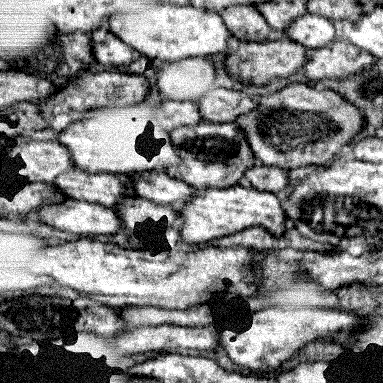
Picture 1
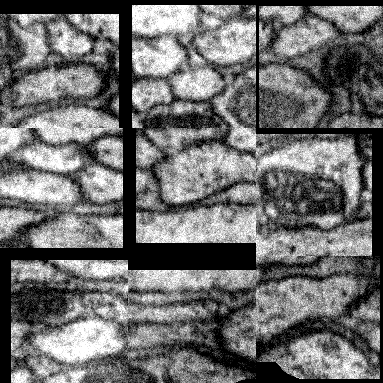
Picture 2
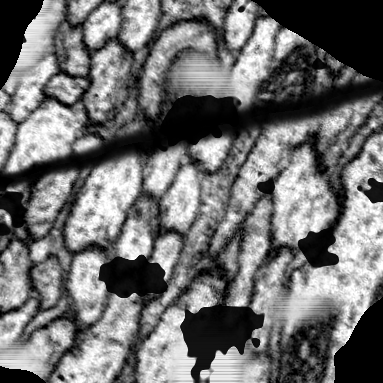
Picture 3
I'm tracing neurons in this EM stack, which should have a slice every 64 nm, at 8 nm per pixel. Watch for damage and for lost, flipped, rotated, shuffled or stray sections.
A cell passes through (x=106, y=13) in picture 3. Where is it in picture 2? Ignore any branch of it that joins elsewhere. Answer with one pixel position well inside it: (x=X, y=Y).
(x=282, y=10)

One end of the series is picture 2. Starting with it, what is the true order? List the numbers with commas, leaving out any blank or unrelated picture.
2, 1, 3

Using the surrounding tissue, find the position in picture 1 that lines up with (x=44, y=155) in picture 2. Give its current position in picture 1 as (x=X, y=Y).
(x=69, y=184)

